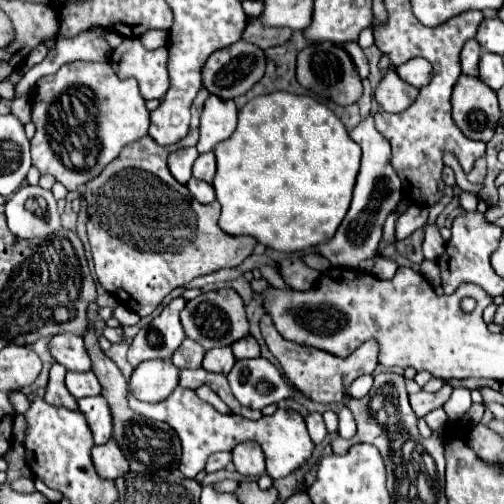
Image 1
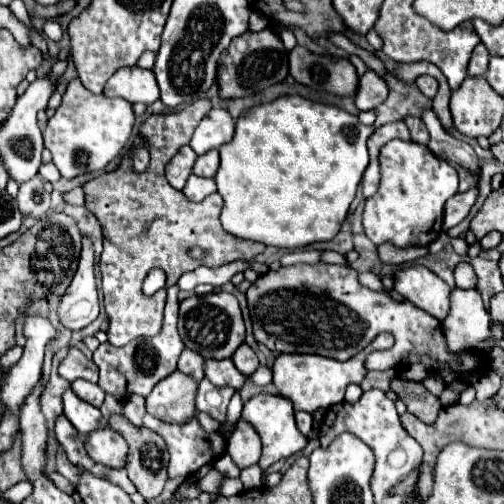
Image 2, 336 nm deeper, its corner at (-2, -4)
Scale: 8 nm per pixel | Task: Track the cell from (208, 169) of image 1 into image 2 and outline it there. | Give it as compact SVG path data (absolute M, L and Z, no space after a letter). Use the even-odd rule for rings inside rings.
M210 150L202 156L198 156L194 164L194 174L198 176L214 176L218 170L218 150Z

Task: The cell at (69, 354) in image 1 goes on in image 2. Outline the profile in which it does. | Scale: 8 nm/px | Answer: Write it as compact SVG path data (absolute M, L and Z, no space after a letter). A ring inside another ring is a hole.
M70 348L68 356L62 360L58 374L62 378L66 378L68 382L74 382L78 378L84 378L88 382L96 382L98 380L98 366L88 360L78 348Z

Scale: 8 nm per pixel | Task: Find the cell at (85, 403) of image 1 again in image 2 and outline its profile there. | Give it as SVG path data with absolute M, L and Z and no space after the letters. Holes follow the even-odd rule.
M72 390L64 392L64 414L82 436L108 424L96 406L90 406L88 402L80 400Z

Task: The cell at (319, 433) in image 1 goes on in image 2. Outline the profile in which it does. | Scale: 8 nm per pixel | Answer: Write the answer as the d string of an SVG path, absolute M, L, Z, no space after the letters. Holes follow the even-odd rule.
M296 412L296 424L298 424L298 430L304 436L308 436L312 430L312 416L308 412Z

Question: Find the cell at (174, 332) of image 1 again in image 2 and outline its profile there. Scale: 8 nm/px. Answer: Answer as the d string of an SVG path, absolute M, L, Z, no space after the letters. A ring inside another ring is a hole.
M170 286L168 288L168 300L166 300L166 318L164 318L164 326L162 332L150 340L134 340L126 346L112 346L110 342L104 342L98 346L98 350L94 352L94 362L100 368L100 380L98 384L102 386L104 392L116 396L118 400L124 400L130 394L142 394L148 396L152 392L152 388L166 378L168 374L172 374L176 370L176 362L180 352L184 350L184 344L178 336L178 286Z

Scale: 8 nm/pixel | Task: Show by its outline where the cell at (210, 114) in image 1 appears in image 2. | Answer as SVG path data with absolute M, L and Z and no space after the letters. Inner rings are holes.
M212 108L198 124L190 140L190 146L196 154L206 154L208 150L220 148L222 144L230 142L232 136L234 136L234 120L228 114L228 110Z

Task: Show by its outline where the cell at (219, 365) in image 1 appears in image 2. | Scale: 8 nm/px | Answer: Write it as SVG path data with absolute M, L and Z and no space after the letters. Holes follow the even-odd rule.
M206 360L204 372L214 386L232 386L240 390L246 382L246 376L238 372L232 360Z

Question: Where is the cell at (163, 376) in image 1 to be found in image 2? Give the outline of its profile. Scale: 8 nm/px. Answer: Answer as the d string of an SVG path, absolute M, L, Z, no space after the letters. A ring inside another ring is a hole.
M176 370L146 396L146 412L166 422L186 422L194 416L194 396L196 380Z

